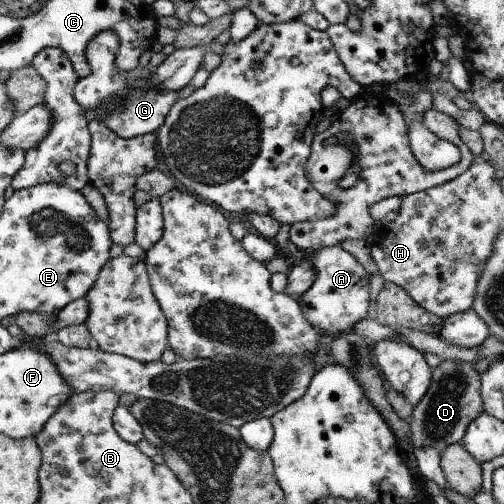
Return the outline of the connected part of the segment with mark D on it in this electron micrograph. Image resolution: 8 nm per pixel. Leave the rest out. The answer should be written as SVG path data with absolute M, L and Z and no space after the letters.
M450 359L442 361L432 371L432 380L426 394L420 402L413 407L410 416L411 439L416 448L421 446L432 446L439 454L452 443L460 443L468 425L483 411L483 400L480 392L481 374L476 371L475 363Z

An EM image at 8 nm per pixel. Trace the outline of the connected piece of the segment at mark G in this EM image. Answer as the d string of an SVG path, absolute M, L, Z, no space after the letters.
M112 31L98 33L96 38L90 42L89 46L86 45L85 57L88 64L91 66L91 73L84 77L79 78L76 83L73 95L75 101L83 108L84 111L98 111L101 114L100 121L104 121L118 136L129 139L138 135L146 133L155 133L162 123L165 121L166 115L170 112L176 100L176 91L167 91L166 93L158 93L158 89L153 87L148 89L145 84L147 83L147 76L150 70L144 67L138 67L133 71L121 71L116 68L115 58L117 50L120 48L118 36Z

